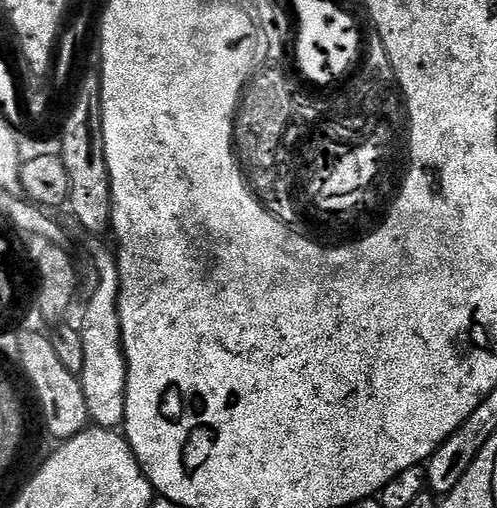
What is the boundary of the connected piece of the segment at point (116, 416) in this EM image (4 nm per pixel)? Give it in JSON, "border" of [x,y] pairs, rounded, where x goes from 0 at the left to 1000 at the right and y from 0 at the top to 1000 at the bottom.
{"border":[[[199,472],[183,484],[183,508],[199,535],[199,557],[167,610],[163,656],[171,677],[171,717],[155,742],[171,772],[177,825],[197,844],[239,846],[249,837],[256,793],[256,703],[247,697],[247,663],[239,628],[239,510],[233,494],[205,484]]]}

